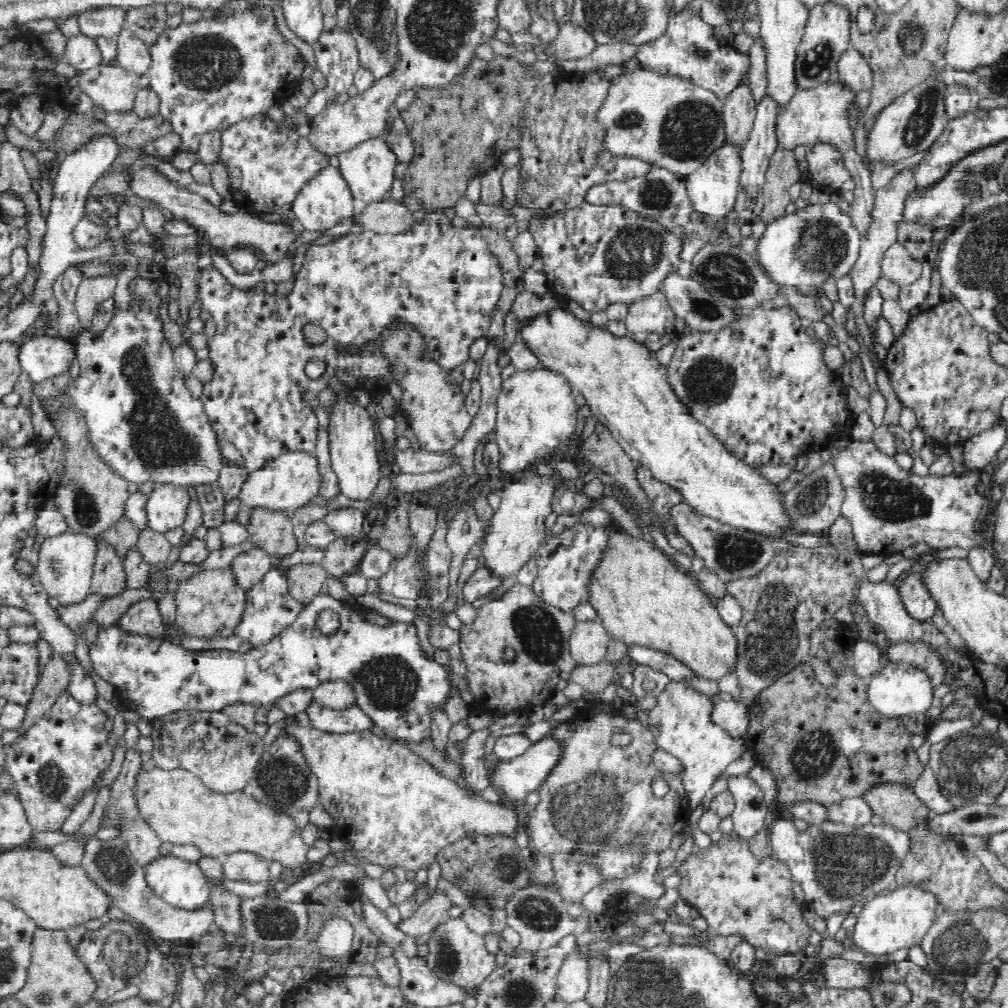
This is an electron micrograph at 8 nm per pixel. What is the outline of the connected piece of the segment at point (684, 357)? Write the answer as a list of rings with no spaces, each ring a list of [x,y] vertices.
[[[760,306],[748,307],[744,314],[733,318],[717,331],[693,331],[691,334],[681,336],[677,342],[675,353],[666,367],[668,382],[679,401],[683,402],[689,408],[691,415],[714,433],[735,457],[746,461],[749,465],[756,467],[782,466],[802,453],[824,450],[828,446],[833,446],[835,440],[848,435],[853,424],[854,415],[848,410],[848,400],[846,400],[846,384],[842,381],[839,371],[826,364],[821,341],[813,334],[804,332],[800,316],[790,306],[772,309],[768,312]]]

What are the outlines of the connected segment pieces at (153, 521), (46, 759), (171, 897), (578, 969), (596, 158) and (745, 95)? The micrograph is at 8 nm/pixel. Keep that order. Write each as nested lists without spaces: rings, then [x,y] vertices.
[[[156,484],[147,500],[150,529],[165,533],[181,528],[186,522],[191,503],[192,494],[189,489]]]
[[[67,687],[58,694],[54,706],[44,718],[28,730],[28,736],[14,748],[6,749],[10,773],[16,781],[20,802],[33,830],[60,830],[60,826],[76,804],[75,798],[113,764],[115,751],[108,745],[107,733],[104,730],[106,719],[110,716],[110,709],[106,704],[97,700],[85,704],[82,700],[77,700]]]
[[[158,856],[146,869],[146,880],[150,888],[174,909],[196,913],[209,908],[211,885],[206,873],[192,862],[174,856]]]
[[[575,951],[564,962],[557,978],[557,996],[566,1003],[584,1001],[589,989],[589,963]]]
[[[598,69],[577,73],[562,71],[550,84],[533,87],[533,93],[518,113],[520,207],[534,212],[544,210],[544,215],[567,210],[587,201],[588,193],[596,186],[641,176],[650,170],[647,162],[615,154],[608,147],[608,129],[600,110],[613,84],[614,80]]]
[[[747,80],[724,100],[723,113],[725,144],[741,152],[749,144],[757,114]]]

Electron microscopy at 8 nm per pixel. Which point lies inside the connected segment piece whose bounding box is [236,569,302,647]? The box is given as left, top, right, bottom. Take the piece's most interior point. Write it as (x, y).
(269, 609)

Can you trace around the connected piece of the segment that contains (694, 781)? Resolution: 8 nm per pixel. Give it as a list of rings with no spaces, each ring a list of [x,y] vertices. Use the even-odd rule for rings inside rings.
[[[674,682],[660,697],[658,704],[647,712],[648,728],[657,748],[661,748],[678,760],[678,774],[689,801],[690,810],[698,810],[712,784],[746,750],[746,737],[732,736],[716,726],[709,717],[713,702],[705,695]]]

